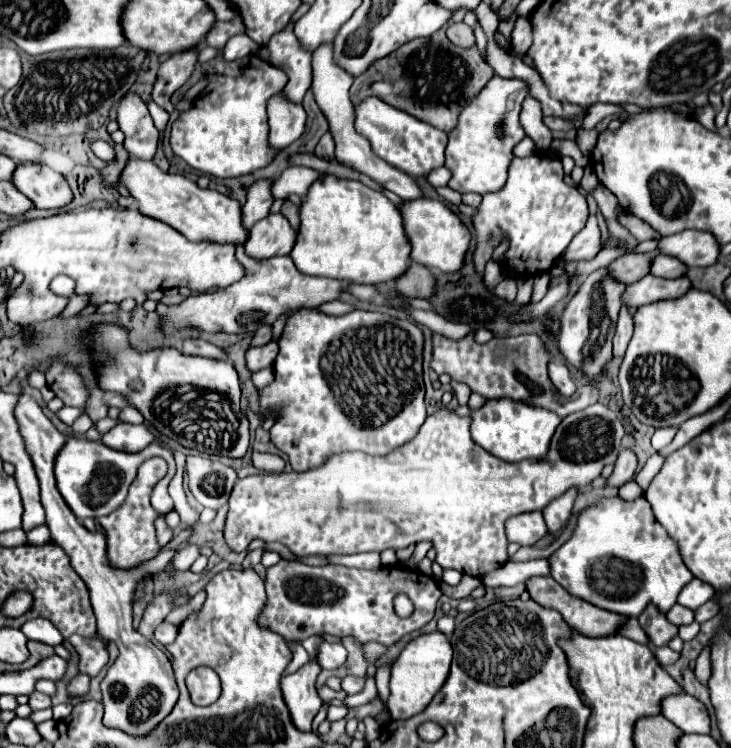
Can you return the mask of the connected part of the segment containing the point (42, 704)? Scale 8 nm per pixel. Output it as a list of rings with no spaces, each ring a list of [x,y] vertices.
[[[32,692],[30,696],[28,696],[28,706],[32,708],[32,710],[42,710],[42,708],[50,708],[50,696],[46,696],[46,694],[42,694],[42,692]]]

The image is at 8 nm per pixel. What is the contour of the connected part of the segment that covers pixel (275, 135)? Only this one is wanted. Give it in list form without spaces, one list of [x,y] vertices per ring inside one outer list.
[[[278,92],[268,100],[268,124],[270,124],[270,144],[276,148],[286,148],[296,142],[306,126],[306,112],[302,104],[292,104],[284,100],[284,92]]]

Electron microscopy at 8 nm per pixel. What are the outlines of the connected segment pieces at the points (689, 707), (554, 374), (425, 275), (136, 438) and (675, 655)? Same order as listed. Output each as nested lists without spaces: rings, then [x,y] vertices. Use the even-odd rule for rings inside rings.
[[[682,692],[680,696],[666,696],[664,704],[660,704],[660,714],[668,718],[672,724],[676,724],[682,732],[710,732],[710,720],[704,704],[690,694]]]
[[[550,362],[550,364],[548,364],[548,376],[550,376],[550,380],[552,380],[552,384],[556,386],[556,390],[558,390],[560,396],[568,398],[568,396],[572,396],[572,394],[576,392],[576,384],[574,384],[572,378],[570,378],[568,366]]]
[[[412,262],[408,266],[408,272],[404,272],[404,276],[400,276],[400,280],[396,280],[394,284],[398,292],[414,298],[428,298],[436,290],[430,270],[416,262]]]
[[[118,424],[108,434],[102,436],[102,442],[108,448],[136,454],[136,452],[142,452],[148,444],[152,444],[154,436],[148,432],[148,428],[144,424],[140,424],[140,426]]]
[[[664,646],[664,648],[654,648],[654,656],[662,666],[666,666],[666,664],[674,664],[680,658],[680,652],[674,652],[668,646]]]

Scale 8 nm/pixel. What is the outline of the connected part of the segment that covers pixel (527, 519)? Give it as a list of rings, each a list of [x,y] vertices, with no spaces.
[[[528,512],[520,516],[512,516],[506,522],[506,536],[508,542],[516,542],[520,546],[532,546],[542,536],[546,536],[546,522],[542,518],[542,512]]]

